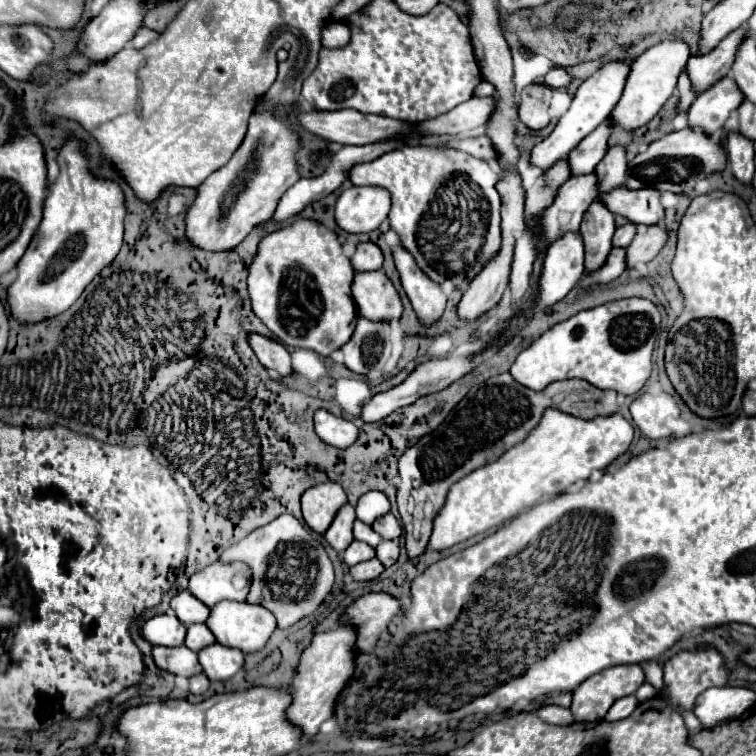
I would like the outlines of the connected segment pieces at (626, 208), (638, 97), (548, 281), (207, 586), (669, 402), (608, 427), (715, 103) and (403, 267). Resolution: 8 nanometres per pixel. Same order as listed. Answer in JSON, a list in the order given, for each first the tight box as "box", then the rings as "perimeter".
[{"box":[600,186,664,224],"perimeter":[[[618,186],[610,192],[600,194],[600,202],[612,212],[628,218],[634,224],[658,224],[664,218],[664,208],[660,206],[660,192],[652,188],[630,190]]]},{"box":[612,40,690,130],"perimeter":[[[662,40],[652,48],[648,48],[642,56],[638,56],[632,62],[632,70],[624,94],[616,104],[616,108],[612,110],[612,116],[616,116],[616,126],[622,126],[626,130],[636,130],[646,122],[650,122],[658,114],[662,104],[672,96],[678,74],[686,68],[688,58],[690,58],[690,50],[684,40]]]},{"box":[538,232,584,308],"perimeter":[[[566,232],[548,246],[542,276],[538,280],[538,308],[560,302],[584,272],[584,246],[580,232]]]},{"box":[190,560,252,608],"perimeter":[[[216,560],[190,578],[190,592],[208,608],[220,600],[244,602],[250,590],[250,578],[252,572],[246,564],[224,564]]]},{"box":[630,394,680,440],"perimeter":[[[642,394],[630,404],[630,414],[646,438],[658,440],[672,434],[668,426],[680,416],[680,408],[670,394]]]},{"box":[428,410,634,550],"perimeter":[[[560,410],[544,412],[528,440],[504,452],[500,460],[464,476],[450,488],[448,500],[434,520],[434,532],[428,546],[432,550],[444,550],[460,544],[506,522],[508,518],[514,518],[524,508],[534,506],[544,494],[560,494],[574,482],[588,480],[594,470],[606,468],[614,458],[624,454],[632,436],[634,428],[622,418],[622,414],[596,420],[576,420]]]},{"box":[688,76,744,134],"perimeter":[[[724,76],[714,86],[704,90],[688,110],[688,122],[692,128],[714,134],[724,128],[732,110],[736,110],[744,100],[742,90],[730,76]]]},{"box":[394,248,446,326],"perimeter":[[[398,248],[394,252],[396,268],[402,278],[402,286],[410,298],[410,304],[418,316],[418,322],[422,326],[432,326],[434,322],[440,320],[444,308],[446,308],[446,296],[440,290],[438,284],[432,284],[420,268],[416,268],[416,262],[404,248]]]}]

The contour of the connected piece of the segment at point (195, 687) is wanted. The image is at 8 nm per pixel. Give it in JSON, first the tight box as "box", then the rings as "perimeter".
{"box":[190,674,210,694],"perimeter":[[[196,674],[196,676],[190,676],[190,692],[192,694],[204,694],[210,686],[210,680],[206,678],[206,674]]]}

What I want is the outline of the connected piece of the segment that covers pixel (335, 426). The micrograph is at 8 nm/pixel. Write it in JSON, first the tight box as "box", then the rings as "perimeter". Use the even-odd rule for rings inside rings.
{"box":[314,410,360,450],"perimeter":[[[318,410],[314,414],[314,426],[316,426],[316,434],[320,436],[320,440],[340,450],[350,448],[358,440],[358,434],[360,434],[354,422],[334,416],[328,410]]]}

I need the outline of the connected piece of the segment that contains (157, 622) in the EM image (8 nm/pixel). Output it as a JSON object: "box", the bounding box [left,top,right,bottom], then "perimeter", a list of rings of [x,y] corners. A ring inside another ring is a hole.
{"box":[142,616,186,646],"perimeter":[[[154,616],[142,626],[142,636],[152,642],[154,646],[178,646],[184,644],[186,628],[182,622],[176,620],[176,616]]]}

